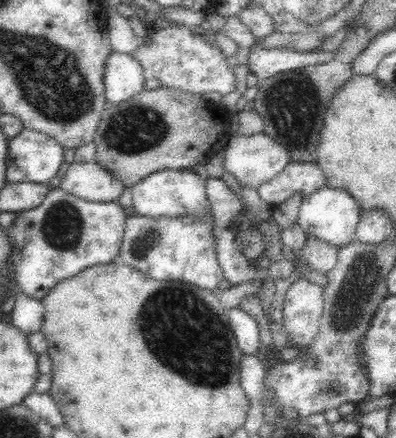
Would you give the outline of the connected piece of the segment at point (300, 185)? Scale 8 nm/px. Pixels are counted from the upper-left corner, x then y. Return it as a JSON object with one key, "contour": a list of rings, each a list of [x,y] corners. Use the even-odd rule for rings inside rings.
{"contour":[[[290,162],[275,177],[262,183],[257,191],[261,199],[276,208],[292,194],[301,192],[306,196],[326,185],[326,177],[316,162]]]}

